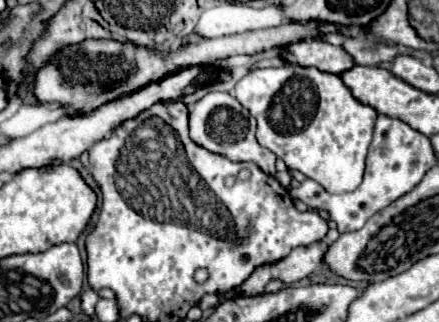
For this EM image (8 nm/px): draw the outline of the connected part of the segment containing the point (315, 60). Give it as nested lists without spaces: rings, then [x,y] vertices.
[[[299,40],[281,50],[281,58],[297,66],[313,66],[323,72],[343,72],[353,66],[353,58],[341,48],[317,40]]]

